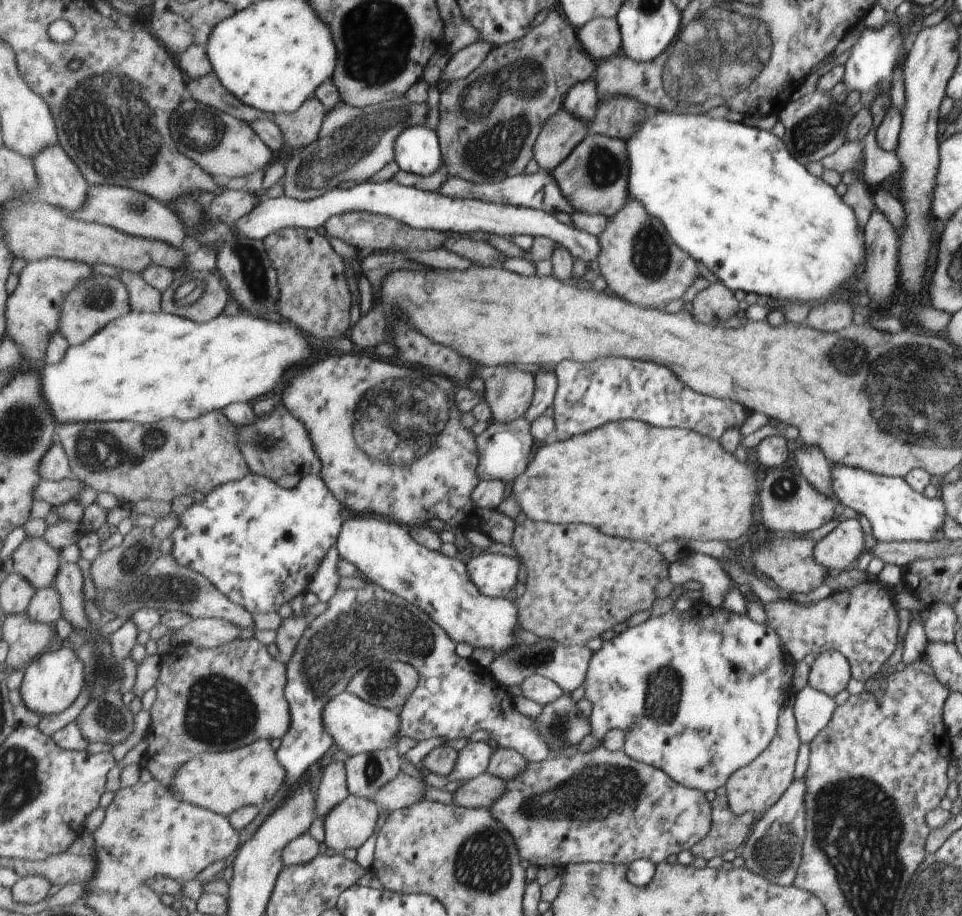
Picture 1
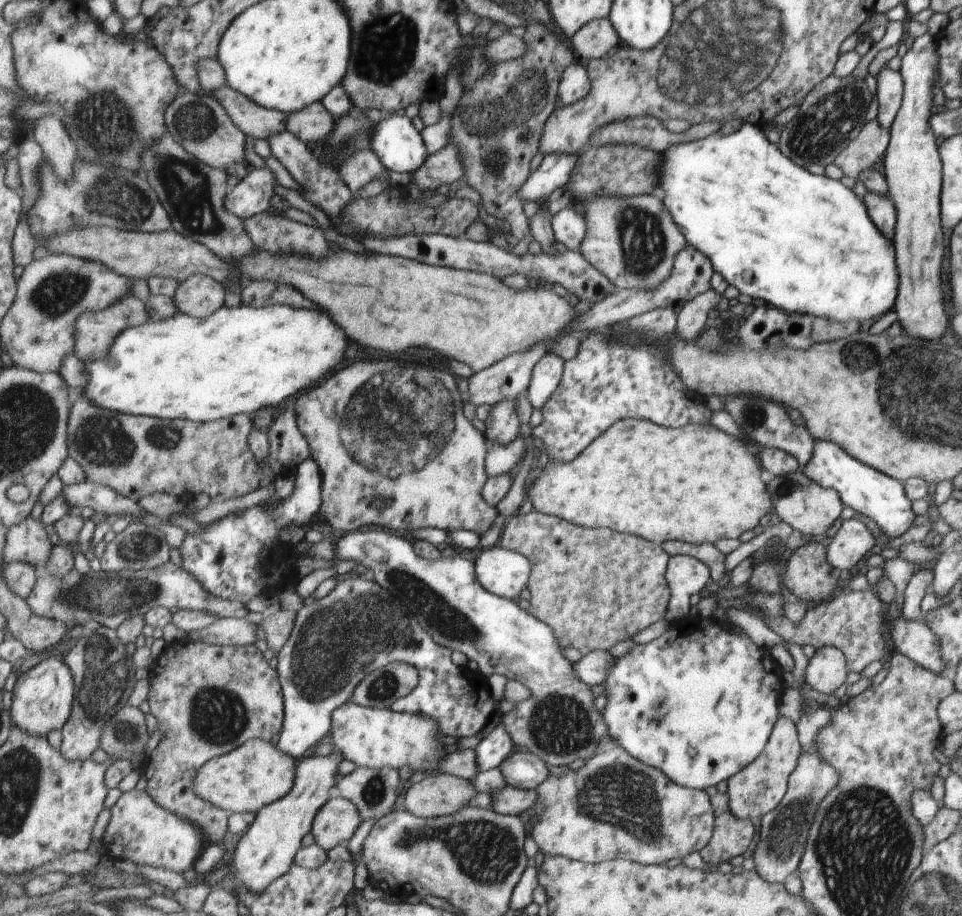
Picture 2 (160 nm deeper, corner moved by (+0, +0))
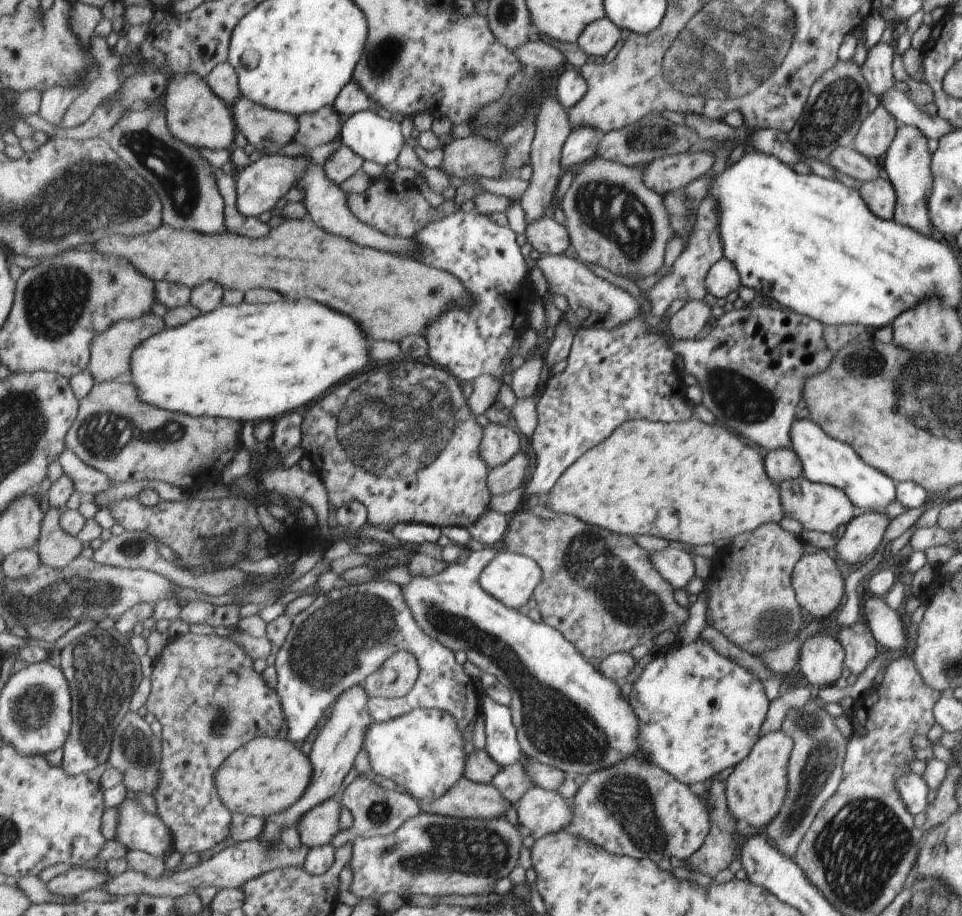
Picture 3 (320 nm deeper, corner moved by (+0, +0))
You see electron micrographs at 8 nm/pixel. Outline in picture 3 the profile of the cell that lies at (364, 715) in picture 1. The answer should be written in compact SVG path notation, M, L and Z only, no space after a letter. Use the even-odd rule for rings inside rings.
M415 709L410 713L404 714L399 718L380 722L373 721L370 726L369 732L366 734L366 744L364 745L365 751L369 753L370 763L372 764L372 770L376 774L385 776L385 778L390 778L396 784L404 787L404 790L409 793L411 796L415 797L415 800L418 800L420 806L421 803L434 803L436 800L445 796L449 791L451 791L463 778L466 774L466 764L468 759L468 754L465 752L465 740L463 740L463 730L459 728L458 720L450 713L445 712L439 709Z

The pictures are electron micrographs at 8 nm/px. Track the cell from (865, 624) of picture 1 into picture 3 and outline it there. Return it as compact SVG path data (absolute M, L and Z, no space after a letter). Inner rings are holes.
M855 622L850 627L840 626L837 634L842 647L846 649L845 665L851 674L861 674L867 662L875 656L874 635L865 630L861 622Z

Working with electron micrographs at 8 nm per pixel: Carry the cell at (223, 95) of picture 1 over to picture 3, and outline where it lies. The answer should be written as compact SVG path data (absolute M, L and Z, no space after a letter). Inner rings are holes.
M243 97L232 106L236 127L263 155L275 155L297 139L298 117Z

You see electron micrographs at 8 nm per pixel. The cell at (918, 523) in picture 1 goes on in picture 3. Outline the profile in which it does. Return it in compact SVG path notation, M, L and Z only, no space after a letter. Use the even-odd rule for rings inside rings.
M797 419L790 424L790 448L801 460L803 478L842 489L857 508L883 512L885 506L894 500L895 482L890 477L868 465L850 444L824 434L811 419Z

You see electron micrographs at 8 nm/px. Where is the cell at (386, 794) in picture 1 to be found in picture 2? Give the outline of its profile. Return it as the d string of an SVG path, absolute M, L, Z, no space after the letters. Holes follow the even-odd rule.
M439 772L409 786L402 806L418 817L454 815L469 807L477 793L473 782Z

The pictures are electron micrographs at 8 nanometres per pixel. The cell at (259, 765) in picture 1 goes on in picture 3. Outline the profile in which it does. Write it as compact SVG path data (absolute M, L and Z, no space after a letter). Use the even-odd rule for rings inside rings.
M262 736L251 740L251 744L244 744L238 748L219 769L216 774L216 788L222 801L232 813L245 813L269 821L273 815L285 812L288 808L297 804L310 788L314 779L314 764L307 754L295 746L289 739L271 738Z

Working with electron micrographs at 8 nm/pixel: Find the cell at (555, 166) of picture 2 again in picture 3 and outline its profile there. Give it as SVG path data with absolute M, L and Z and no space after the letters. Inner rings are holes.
M578 126L570 130L560 150L560 165L567 167L580 165L596 154L596 146L603 133L592 126Z

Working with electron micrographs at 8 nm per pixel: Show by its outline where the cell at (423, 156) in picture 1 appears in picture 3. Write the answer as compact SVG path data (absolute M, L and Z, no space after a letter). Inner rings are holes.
M377 109L359 111L348 117L340 137L343 144L364 160L378 162L384 167L395 163L407 139L401 132L401 124Z

